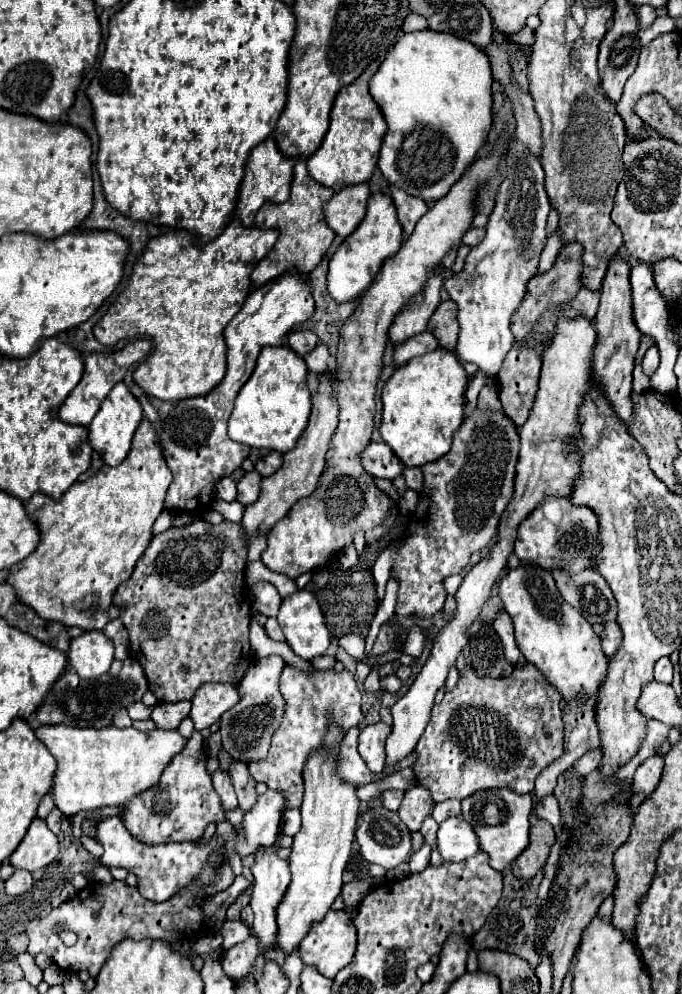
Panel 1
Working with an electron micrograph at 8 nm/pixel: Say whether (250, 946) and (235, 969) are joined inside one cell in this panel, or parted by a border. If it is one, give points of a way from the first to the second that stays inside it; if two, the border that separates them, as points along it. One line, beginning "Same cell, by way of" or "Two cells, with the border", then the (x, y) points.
Same cell, by way of (247, 958)

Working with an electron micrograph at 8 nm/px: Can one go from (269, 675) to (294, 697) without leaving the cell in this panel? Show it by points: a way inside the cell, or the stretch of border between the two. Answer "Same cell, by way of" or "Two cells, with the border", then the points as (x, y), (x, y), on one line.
Two cells, with the border (250, 763), (267, 757), (271, 738), (281, 723), (282, 713), (284, 712), (284, 698), (279, 688), (279, 682), (282, 669), (286, 665)

